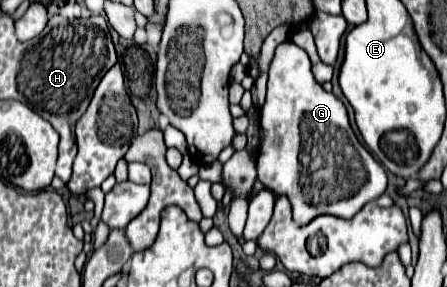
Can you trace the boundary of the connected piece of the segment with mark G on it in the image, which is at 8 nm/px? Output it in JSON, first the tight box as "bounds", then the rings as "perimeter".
{"bounds":[256,41,386,225],"perimeter":[[[284,41],[276,47],[266,103],[260,109],[260,123],[262,145],[256,163],[258,179],[276,195],[290,199],[292,215],[298,225],[306,225],[312,217],[324,213],[352,219],[366,203],[386,191],[386,171],[356,139],[344,103],[334,93],[322,89],[312,75],[306,51],[292,41]]]}

